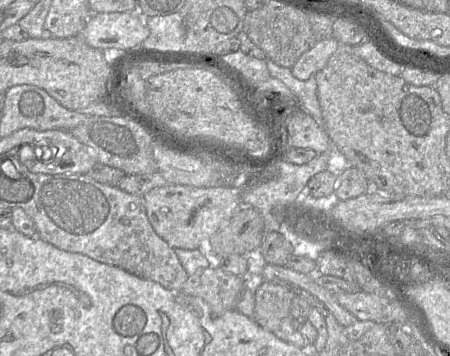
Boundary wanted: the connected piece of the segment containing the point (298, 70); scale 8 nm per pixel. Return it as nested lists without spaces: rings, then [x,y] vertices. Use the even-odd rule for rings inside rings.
[[[334,38],[318,41],[310,50],[302,54],[291,68],[293,76],[301,81],[315,76],[337,52],[339,45],[340,43]]]

